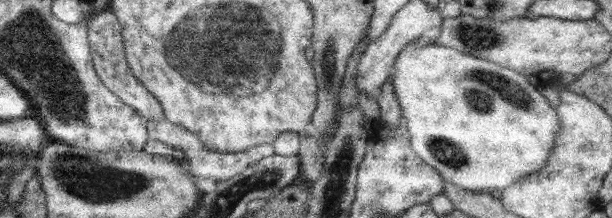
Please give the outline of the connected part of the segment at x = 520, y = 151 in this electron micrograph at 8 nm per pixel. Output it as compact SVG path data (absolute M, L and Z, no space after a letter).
M421 38L415 39L401 51L401 55L393 63L393 69L394 71L390 77L396 92L397 102L399 102L401 110L403 110L403 121L410 133L411 147L427 165L437 170L445 181L449 181L449 183L465 189L465 191L471 191L471 193L479 193L479 191L491 192L493 189L503 190L505 187L509 187L511 183L519 181L521 177L537 173L541 167L545 167L547 159L553 153L557 131L561 131L561 120L559 120L559 114L555 114L555 108L549 104L549 100L540 93L535 85L528 81L528 77L525 74L493 63L488 59L479 59L478 57L461 53L457 49L453 49L453 47L441 47L435 43L425 43Z

